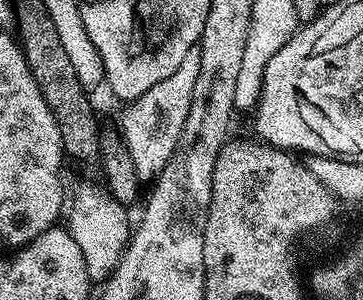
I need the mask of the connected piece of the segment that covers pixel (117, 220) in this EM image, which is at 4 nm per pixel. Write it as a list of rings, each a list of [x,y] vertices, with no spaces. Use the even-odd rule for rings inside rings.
[[[83,184],[75,192],[75,197],[70,197],[69,212],[71,208],[71,224],[69,223],[69,231],[73,242],[77,242],[78,248],[81,250],[81,258],[85,258],[85,270],[89,274],[92,282],[105,282],[113,274],[113,270],[119,265],[123,252],[127,249],[127,241],[129,239],[129,224],[127,228],[128,209],[118,204],[110,193],[104,190],[98,184]]]

